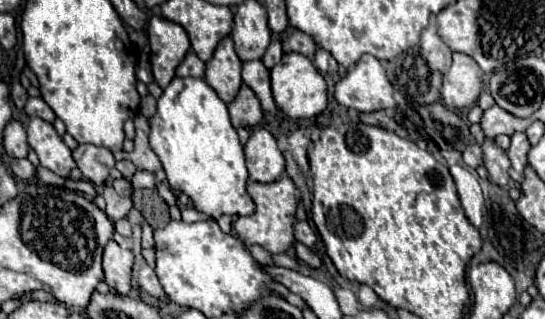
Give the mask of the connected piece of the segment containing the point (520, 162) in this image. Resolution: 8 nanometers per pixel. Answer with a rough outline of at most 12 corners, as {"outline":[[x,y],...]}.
{"outline":[[525,133],[511,135],[509,177],[523,181],[529,141]]}

